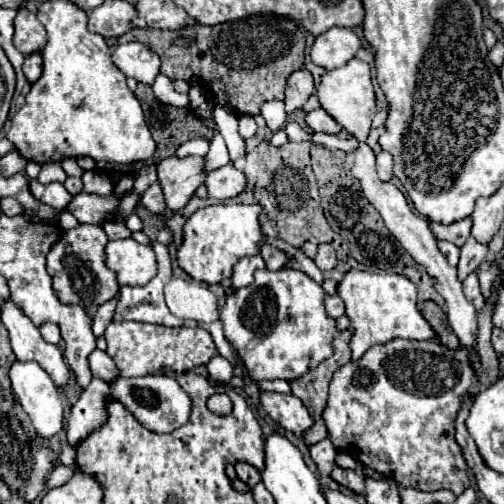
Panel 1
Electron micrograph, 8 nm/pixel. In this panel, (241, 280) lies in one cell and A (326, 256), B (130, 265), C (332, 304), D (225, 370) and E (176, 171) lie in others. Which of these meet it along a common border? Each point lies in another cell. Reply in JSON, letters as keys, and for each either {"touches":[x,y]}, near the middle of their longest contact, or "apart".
{"A":"apart","B":"apart","C":"apart","D":"apart","E":"apart"}

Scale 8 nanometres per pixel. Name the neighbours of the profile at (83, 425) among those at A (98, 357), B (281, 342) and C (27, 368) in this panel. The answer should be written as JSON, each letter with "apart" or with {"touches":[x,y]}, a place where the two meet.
{"A":{"touches":[102,379]},"B":"apart","C":{"touches":[64,418]}}

